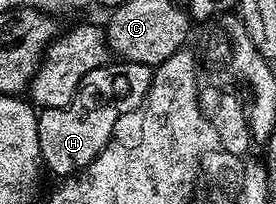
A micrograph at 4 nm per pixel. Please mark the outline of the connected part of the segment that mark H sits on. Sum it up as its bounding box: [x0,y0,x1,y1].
[38,60,154,178]

